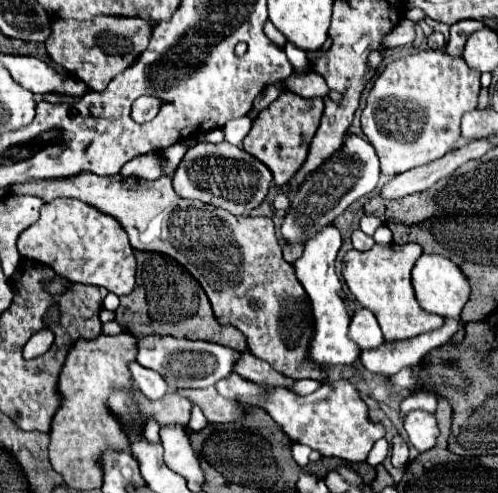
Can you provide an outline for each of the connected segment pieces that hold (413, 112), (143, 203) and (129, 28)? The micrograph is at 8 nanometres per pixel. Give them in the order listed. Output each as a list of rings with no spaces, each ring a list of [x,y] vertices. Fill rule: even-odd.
[[[425,50],[387,64],[373,82],[361,112],[361,128],[377,150],[381,172],[403,174],[453,150],[461,138],[461,116],[477,108],[479,90],[477,70],[469,70],[463,58],[453,58],[443,50]]]
[[[85,172],[69,180],[45,180],[13,186],[11,192],[33,194],[43,198],[45,202],[65,196],[93,204],[97,210],[119,220],[135,250],[165,254],[177,260],[183,268],[187,268],[205,290],[217,322],[223,326],[235,326],[239,332],[243,332],[247,338],[247,348],[253,356],[269,362],[279,374],[287,378],[311,378],[317,382],[323,382],[327,378],[327,370],[317,370],[317,366],[309,366],[309,362],[305,362],[305,350],[309,350],[309,334],[313,334],[313,314],[309,314],[309,298],[305,298],[305,290],[297,282],[293,266],[287,264],[281,256],[281,246],[275,236],[275,226],[271,218],[233,216],[227,210],[219,210],[211,204],[185,200],[175,194],[169,176],[161,176],[157,180],[143,180],[143,178],[125,178],[121,174],[97,176]]]
[[[95,16],[93,20],[53,20],[53,34],[45,42],[53,62],[63,66],[69,74],[83,80],[91,90],[101,92],[107,84],[129,68],[149,46],[153,28],[141,18],[115,18]]]

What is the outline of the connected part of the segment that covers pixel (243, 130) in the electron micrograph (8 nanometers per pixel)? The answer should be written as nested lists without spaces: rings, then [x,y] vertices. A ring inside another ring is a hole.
[[[241,116],[237,120],[229,120],[223,128],[223,134],[225,134],[225,140],[233,146],[239,146],[243,142],[243,138],[249,134],[251,130],[251,118],[247,116]]]

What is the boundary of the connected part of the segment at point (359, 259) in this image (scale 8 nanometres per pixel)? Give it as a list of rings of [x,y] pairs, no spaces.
[[[375,244],[367,252],[349,250],[343,256],[343,280],[355,300],[369,308],[375,318],[379,320],[379,326],[383,330],[385,340],[401,340],[401,338],[413,338],[425,332],[431,332],[443,324],[443,318],[437,314],[425,312],[419,302],[415,300],[415,292],[411,286],[411,268],[415,266],[415,260],[423,254],[423,250],[417,244]]]

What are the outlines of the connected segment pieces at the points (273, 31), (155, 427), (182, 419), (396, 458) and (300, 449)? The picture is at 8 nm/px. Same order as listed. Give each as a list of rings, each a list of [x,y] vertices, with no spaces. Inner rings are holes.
[[[269,20],[265,22],[263,30],[265,30],[265,36],[267,36],[269,40],[273,40],[279,48],[283,48],[283,46],[285,46],[285,36],[283,36],[283,34],[281,34],[281,32],[279,32],[279,30],[269,22]]]
[[[150,419],[145,425],[144,436],[152,444],[160,443],[159,430],[159,424],[154,419]]]
[[[137,390],[135,398],[141,404],[143,416],[145,418],[155,416],[159,424],[169,424],[171,422],[171,424],[185,424],[187,426],[187,422],[191,418],[193,402],[189,402],[189,398],[183,398],[175,392],[167,392],[163,398],[151,402]]]
[[[395,434],[391,440],[391,462],[395,468],[401,468],[409,462],[409,448],[399,434]]]
[[[293,444],[293,446],[291,446],[291,456],[293,456],[293,460],[295,460],[301,468],[305,468],[305,466],[309,464],[309,452],[311,452],[309,446],[303,446],[303,444]]]

